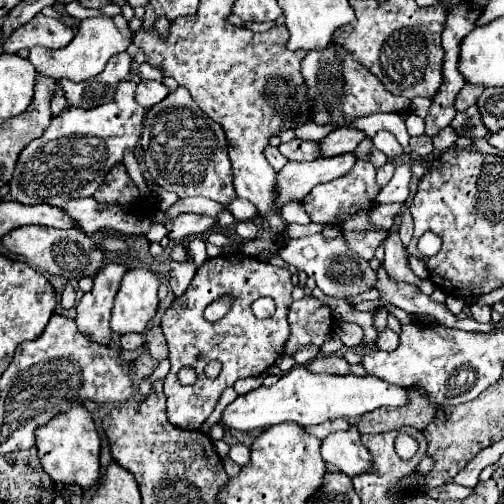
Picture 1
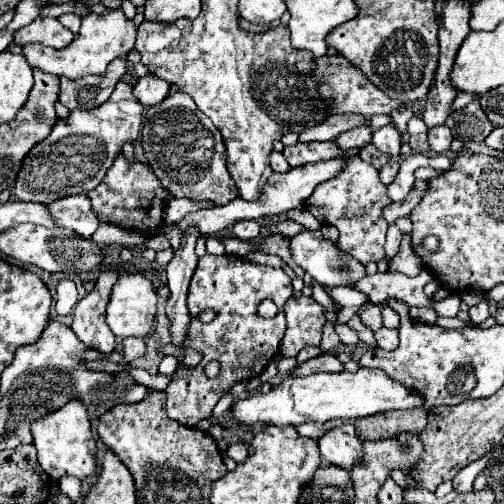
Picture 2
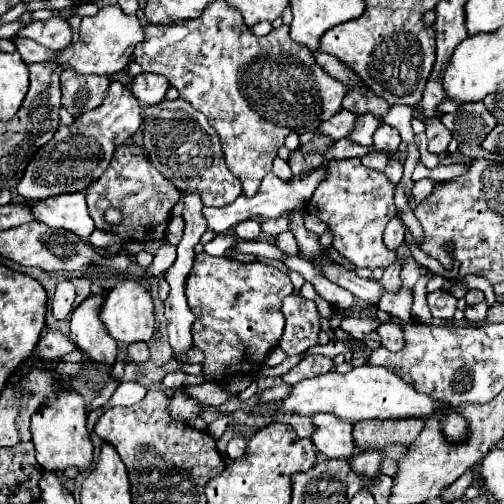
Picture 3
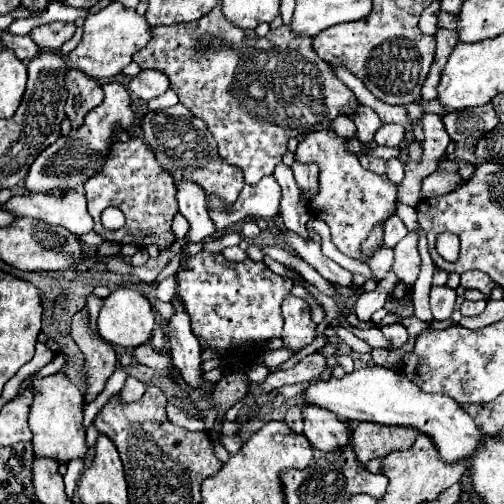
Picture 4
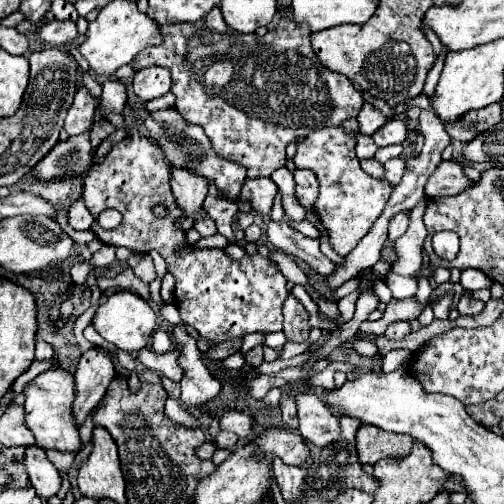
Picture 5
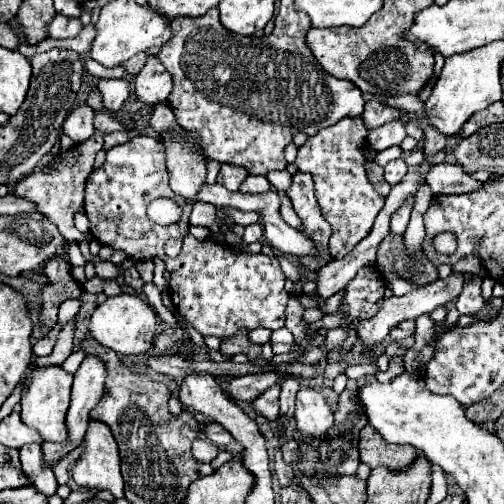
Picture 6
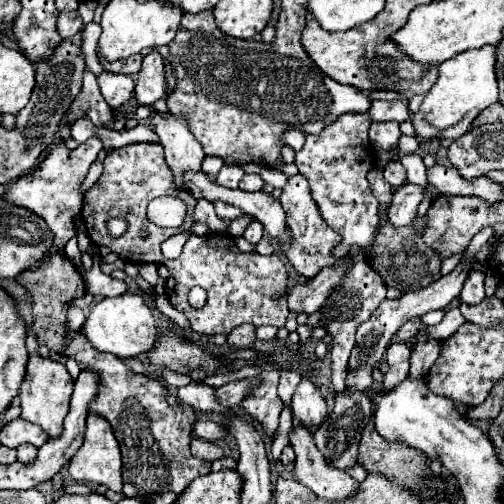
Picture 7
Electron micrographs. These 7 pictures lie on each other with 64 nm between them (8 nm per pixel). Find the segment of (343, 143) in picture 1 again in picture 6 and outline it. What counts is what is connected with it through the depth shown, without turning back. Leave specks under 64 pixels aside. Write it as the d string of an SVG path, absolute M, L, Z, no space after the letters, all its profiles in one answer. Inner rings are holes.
M368 100L366 106L364 106L364 112L362 112L362 120L364 120L364 126L368 130L372 128L378 128L386 122L392 122L392 120L398 120L402 116L400 110L396 108L390 108L390 106L384 106L380 104L378 100Z

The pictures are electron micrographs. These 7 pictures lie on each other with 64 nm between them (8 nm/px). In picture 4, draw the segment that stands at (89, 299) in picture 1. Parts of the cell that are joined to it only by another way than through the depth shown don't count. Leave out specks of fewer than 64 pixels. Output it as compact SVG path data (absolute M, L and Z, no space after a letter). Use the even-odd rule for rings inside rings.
M84 308L72 316L70 334L86 358L90 388L86 392L84 402L90 402L102 392L108 376L116 368L116 350L110 342L106 342L102 336L98 336L98 330L90 328L88 308Z

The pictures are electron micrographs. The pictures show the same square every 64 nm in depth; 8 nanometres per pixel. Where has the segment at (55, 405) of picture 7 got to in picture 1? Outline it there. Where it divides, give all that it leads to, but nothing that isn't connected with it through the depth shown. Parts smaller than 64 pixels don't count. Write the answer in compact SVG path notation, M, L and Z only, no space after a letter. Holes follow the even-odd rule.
M70 408L64 416L56 416L44 428L36 430L36 448L44 472L58 484L76 484L84 490L98 484L100 478L100 448L98 428L86 408Z

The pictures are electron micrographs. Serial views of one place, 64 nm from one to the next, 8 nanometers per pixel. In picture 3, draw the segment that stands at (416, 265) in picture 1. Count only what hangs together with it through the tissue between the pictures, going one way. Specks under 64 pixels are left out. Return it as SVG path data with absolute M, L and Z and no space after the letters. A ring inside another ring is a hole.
M396 259L394 263L385 269L380 282L382 282L382 285L386 288L386 290L388 290L388 292L396 293L399 291L399 274L403 268L403 264L404 263L402 261Z

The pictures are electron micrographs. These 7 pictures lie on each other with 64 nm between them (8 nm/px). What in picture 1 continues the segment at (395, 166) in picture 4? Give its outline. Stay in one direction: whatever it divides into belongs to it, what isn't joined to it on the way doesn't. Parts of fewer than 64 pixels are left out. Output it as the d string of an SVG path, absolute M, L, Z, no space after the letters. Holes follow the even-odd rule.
M386 162L382 168L376 170L376 184L378 186L386 186L390 182L392 174L394 174L394 166L390 162Z

